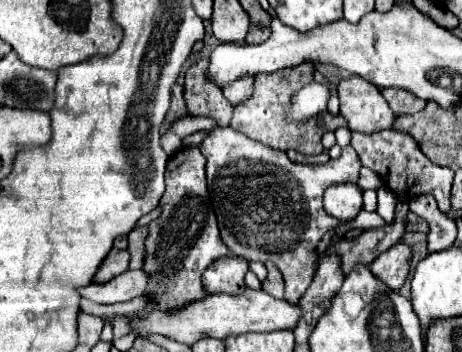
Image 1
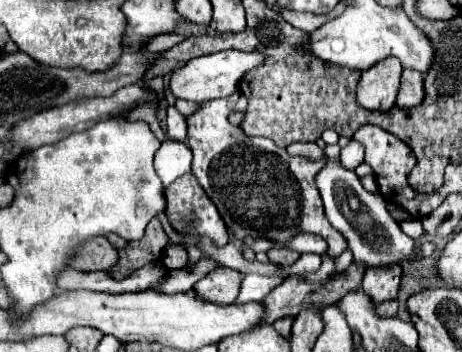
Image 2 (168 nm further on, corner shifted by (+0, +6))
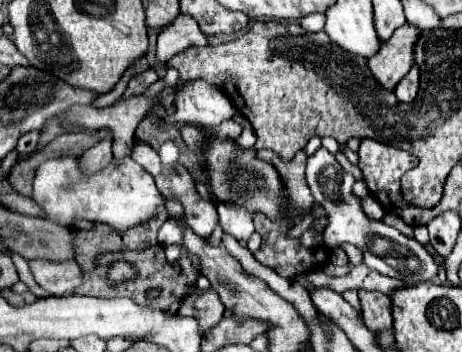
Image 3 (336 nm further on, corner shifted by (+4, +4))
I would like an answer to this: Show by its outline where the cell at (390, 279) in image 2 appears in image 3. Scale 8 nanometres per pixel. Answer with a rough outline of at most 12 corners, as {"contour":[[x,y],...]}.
{"contour":[[360,290],[360,310],[372,334],[392,328],[388,294]]}

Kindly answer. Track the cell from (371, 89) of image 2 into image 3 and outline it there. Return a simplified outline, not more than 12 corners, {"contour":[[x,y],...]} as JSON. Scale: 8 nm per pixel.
{"contour":[[400,26],[368,58],[376,80],[388,90],[414,64],[420,30]]}

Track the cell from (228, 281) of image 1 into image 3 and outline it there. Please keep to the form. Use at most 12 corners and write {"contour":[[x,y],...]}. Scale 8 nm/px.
{"contour":[[212,288],[192,292],[178,316],[196,318],[202,334],[222,320],[224,306]]}

